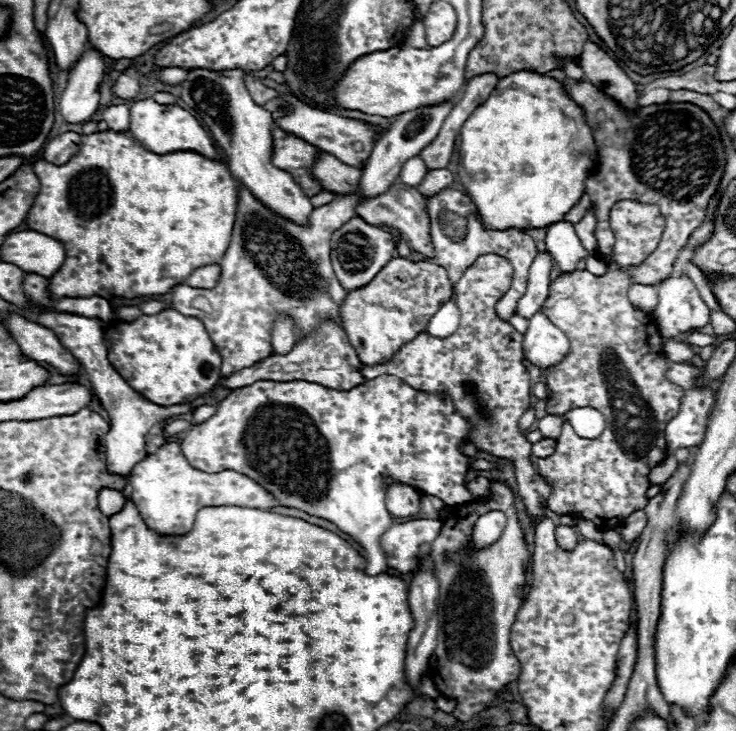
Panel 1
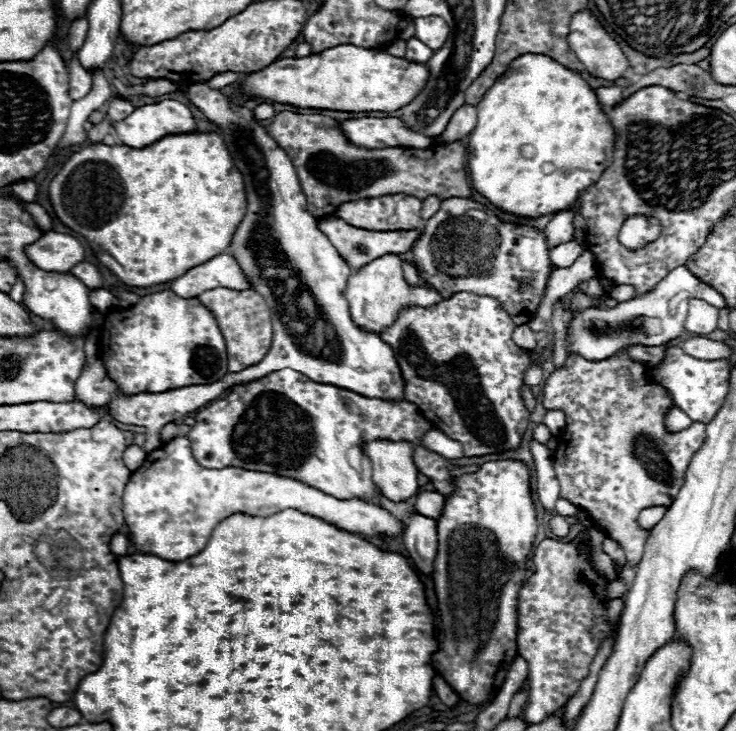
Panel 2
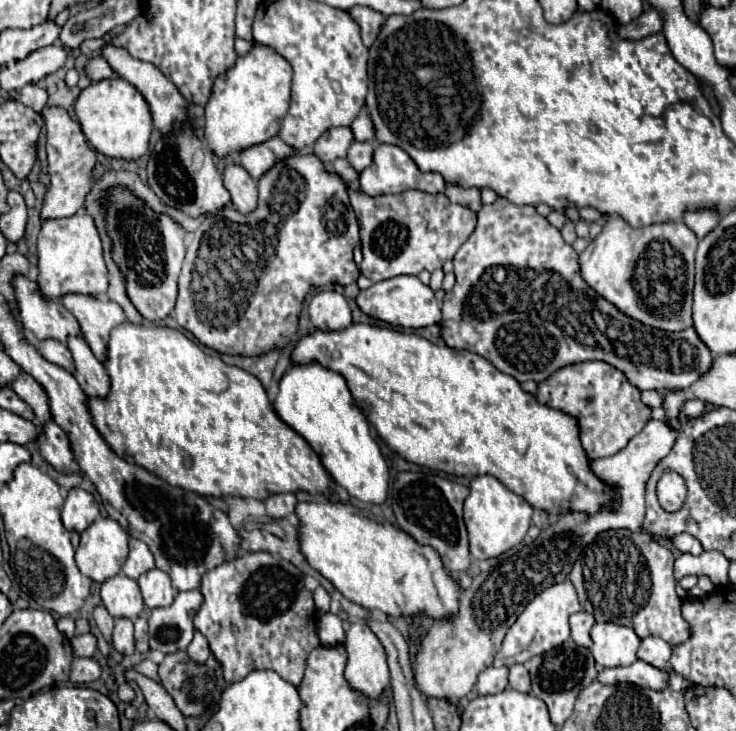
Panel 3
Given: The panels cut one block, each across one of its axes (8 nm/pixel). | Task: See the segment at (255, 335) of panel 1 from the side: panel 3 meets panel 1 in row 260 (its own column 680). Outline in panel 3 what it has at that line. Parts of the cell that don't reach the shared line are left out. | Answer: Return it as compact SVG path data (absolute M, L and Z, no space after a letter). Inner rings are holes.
M610 216L602 232L578 256L580 274L590 288L632 320L658 330L680 332L692 326L696 246L698 238L684 222L632 228L620 216Z

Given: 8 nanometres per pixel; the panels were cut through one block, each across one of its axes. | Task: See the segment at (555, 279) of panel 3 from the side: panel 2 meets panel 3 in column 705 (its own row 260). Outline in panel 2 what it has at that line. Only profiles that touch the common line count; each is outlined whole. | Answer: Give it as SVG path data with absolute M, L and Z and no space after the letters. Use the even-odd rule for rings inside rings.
M332 220L332 222L324 222L318 224L318 228L328 236L328 240L332 242L332 246L338 250L338 254L346 260L346 264L352 270L362 270L368 262L384 256L384 254L402 254L408 252L410 246L418 240L420 232L418 230L396 230L396 232L374 232L374 230L364 230L364 228L356 228L350 226L344 220Z

